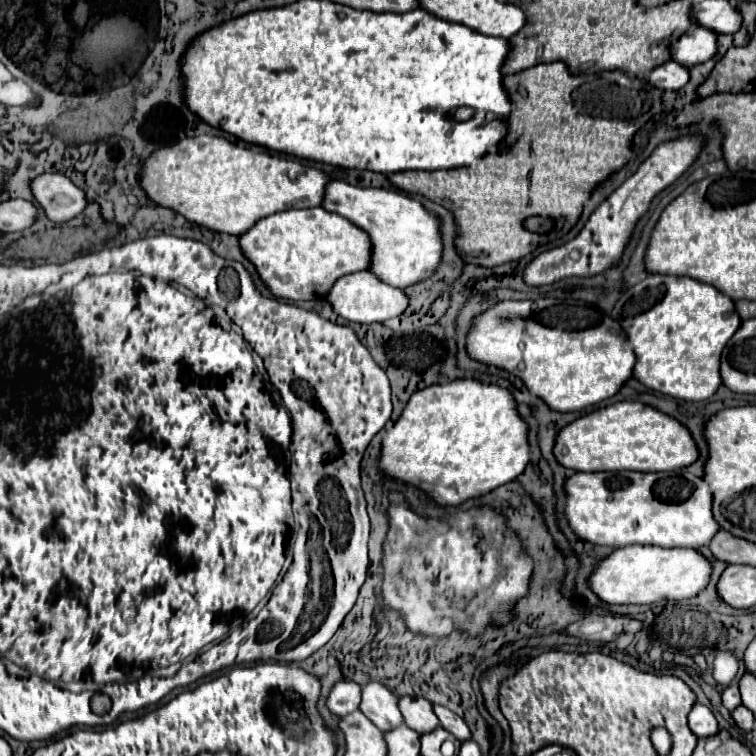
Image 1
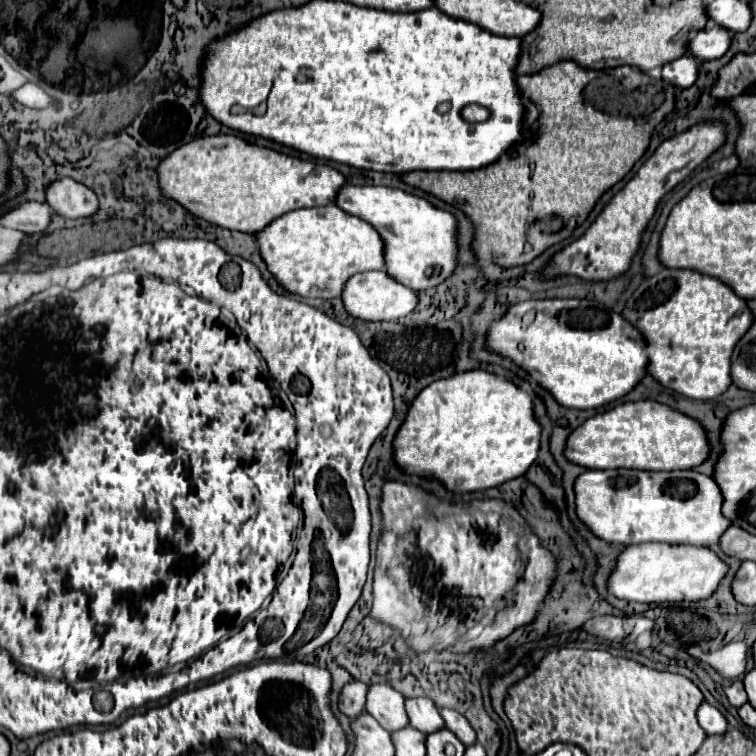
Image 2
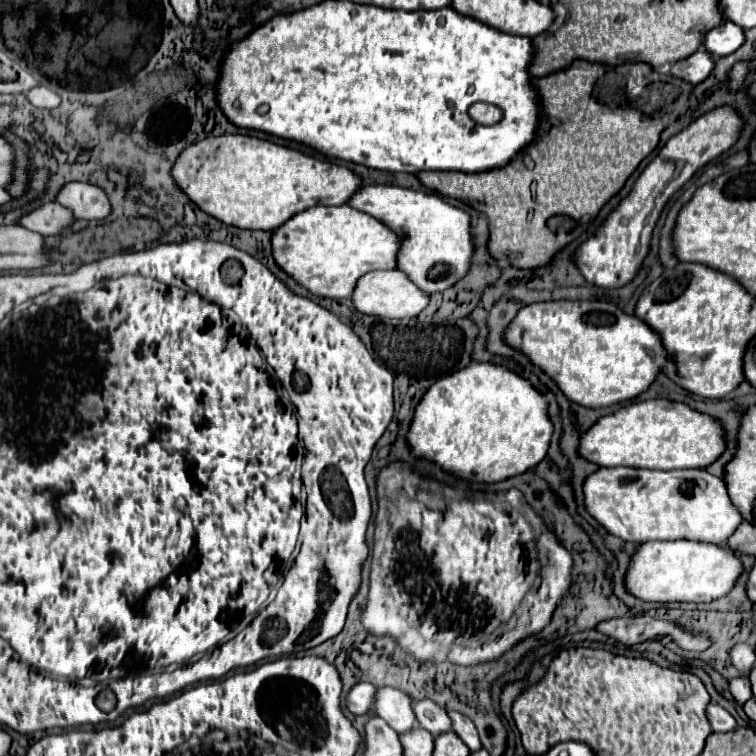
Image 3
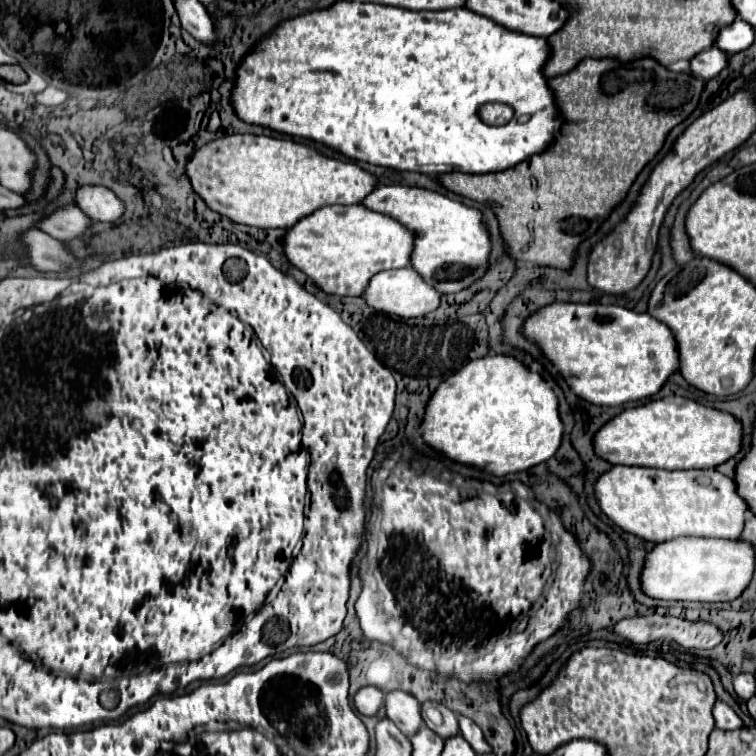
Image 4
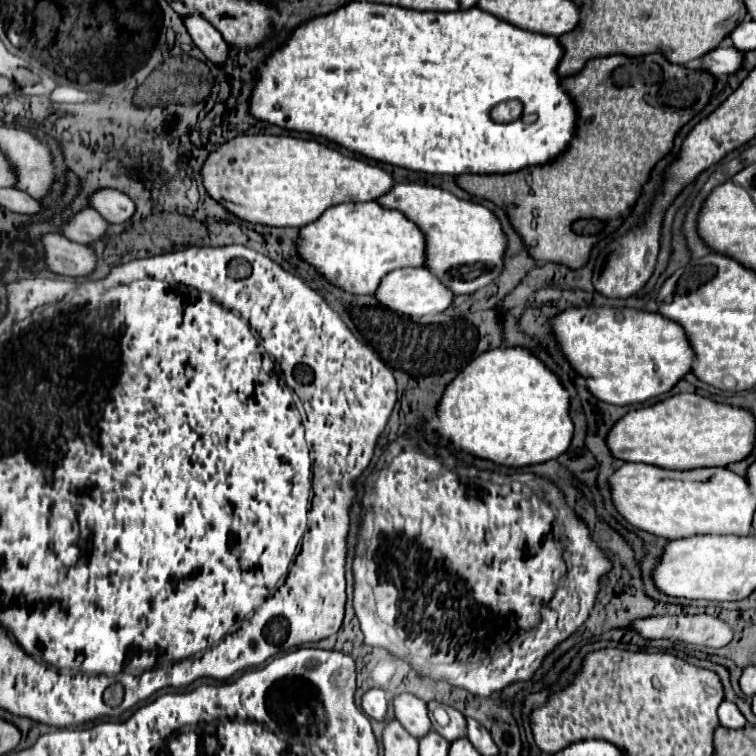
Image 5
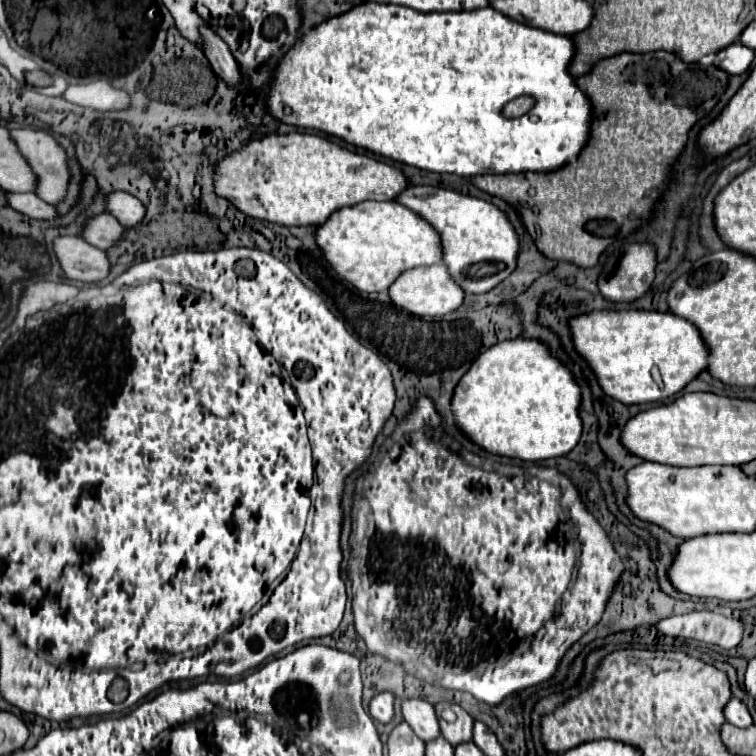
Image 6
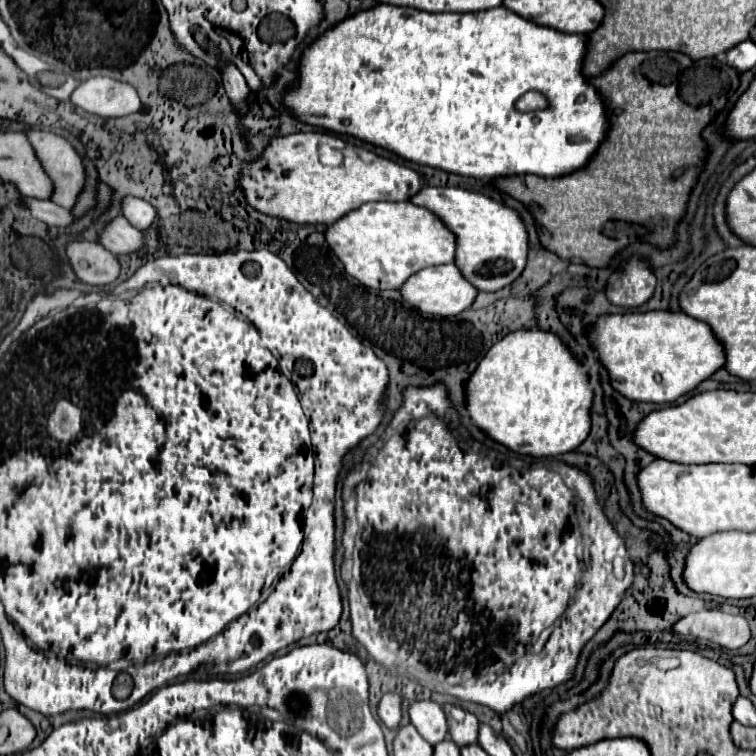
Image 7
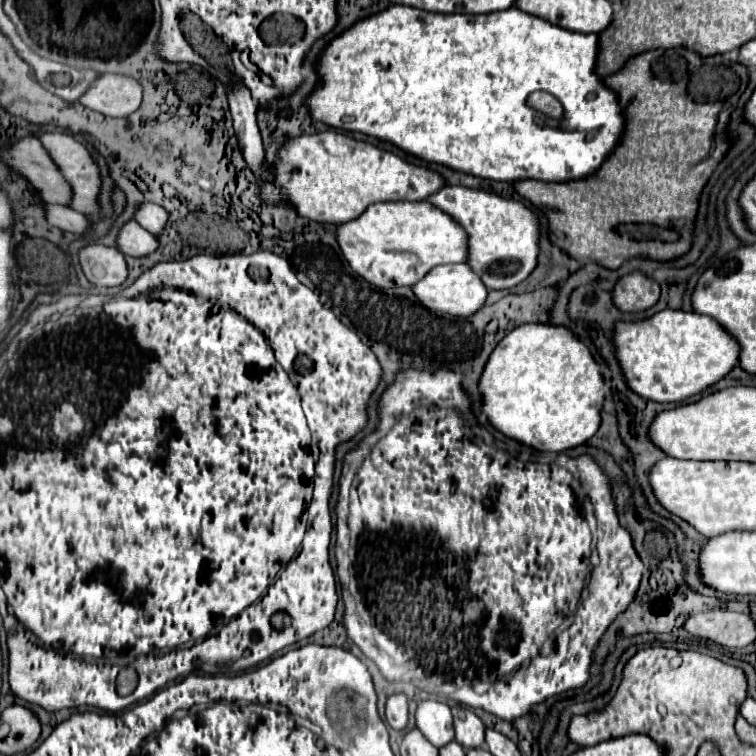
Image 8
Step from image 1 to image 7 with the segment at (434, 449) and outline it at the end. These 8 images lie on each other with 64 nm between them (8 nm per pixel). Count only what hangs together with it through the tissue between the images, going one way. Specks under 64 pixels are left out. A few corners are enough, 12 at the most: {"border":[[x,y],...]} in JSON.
{"border":[[556,332],[498,340],[468,410],[519,455],[576,450],[590,372]]}

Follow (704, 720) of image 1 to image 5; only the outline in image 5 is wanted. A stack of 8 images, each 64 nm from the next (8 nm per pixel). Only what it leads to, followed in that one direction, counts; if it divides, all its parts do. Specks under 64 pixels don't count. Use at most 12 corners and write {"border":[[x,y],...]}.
{"border":[[724,700],[718,708],[720,724],[744,728],[746,718],[734,702]]}

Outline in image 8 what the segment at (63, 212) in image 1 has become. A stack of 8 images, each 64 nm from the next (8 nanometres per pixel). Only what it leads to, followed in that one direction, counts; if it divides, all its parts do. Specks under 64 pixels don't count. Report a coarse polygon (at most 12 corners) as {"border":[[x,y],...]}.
{"border":[[146,202],[136,222],[160,236],[166,228],[168,210]]}

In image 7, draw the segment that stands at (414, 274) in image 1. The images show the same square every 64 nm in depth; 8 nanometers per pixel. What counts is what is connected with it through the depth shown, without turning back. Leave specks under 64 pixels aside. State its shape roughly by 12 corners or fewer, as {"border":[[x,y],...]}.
{"border":[[422,188],[456,234],[456,266],[482,292],[522,276],[518,210],[464,188]]}

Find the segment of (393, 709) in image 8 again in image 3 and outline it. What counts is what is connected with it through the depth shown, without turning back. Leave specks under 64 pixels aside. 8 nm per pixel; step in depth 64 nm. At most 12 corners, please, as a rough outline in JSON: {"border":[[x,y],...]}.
{"border":[[358,682],[346,696],[352,714],[368,714],[376,702],[376,686]]}

